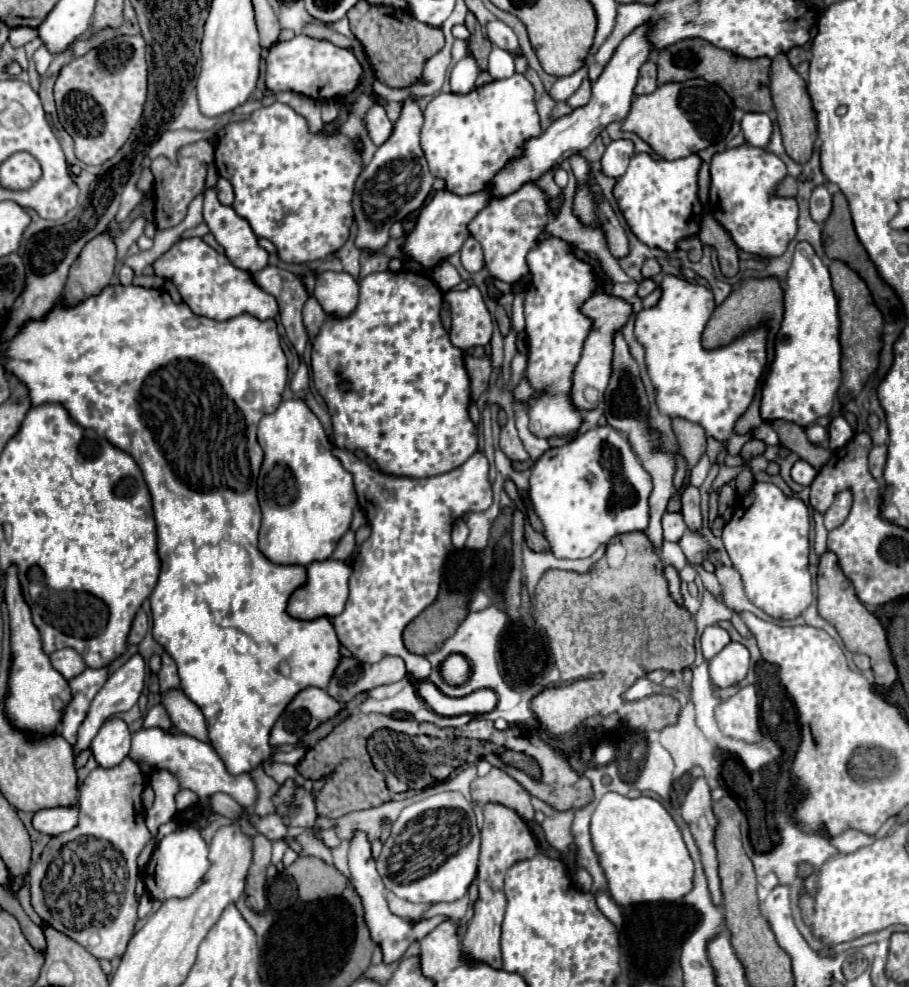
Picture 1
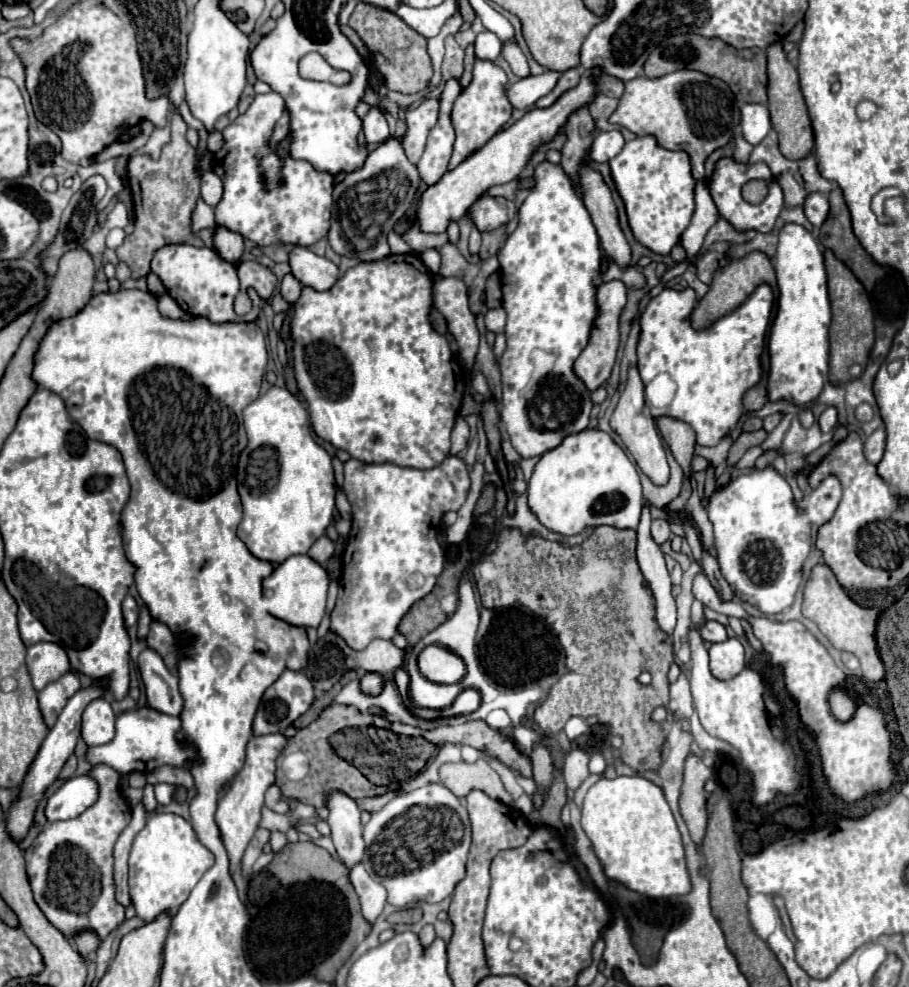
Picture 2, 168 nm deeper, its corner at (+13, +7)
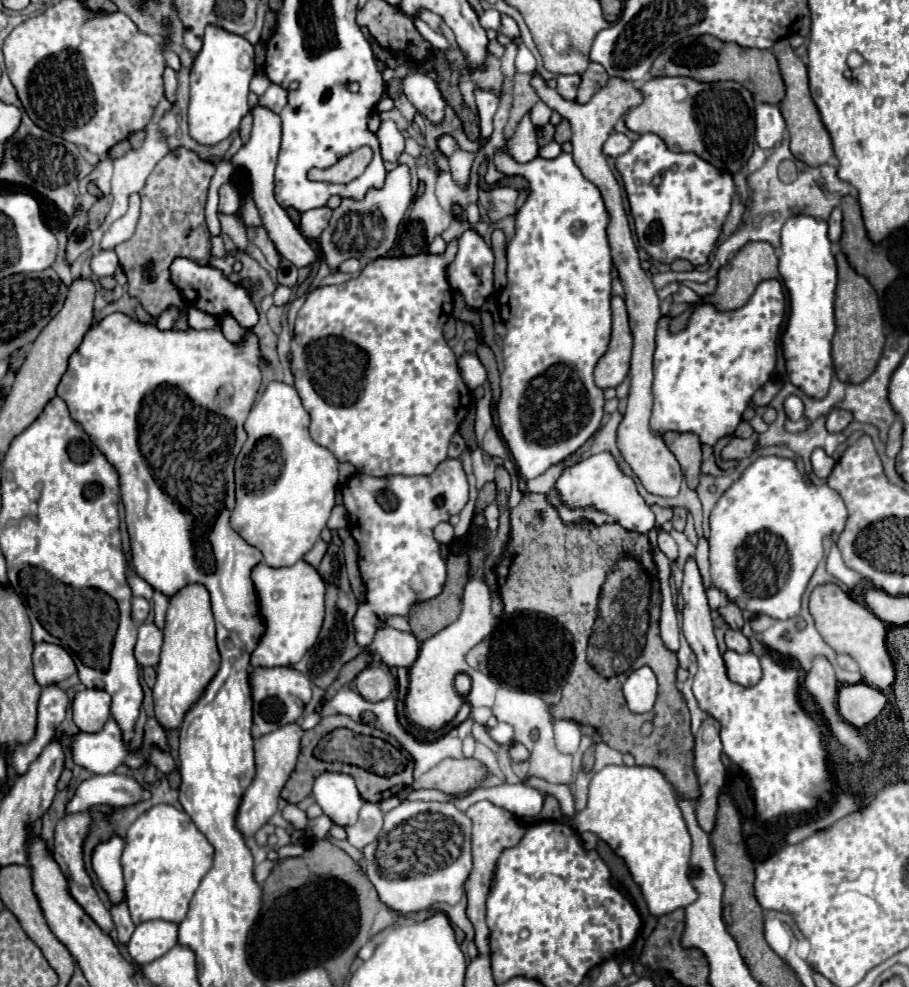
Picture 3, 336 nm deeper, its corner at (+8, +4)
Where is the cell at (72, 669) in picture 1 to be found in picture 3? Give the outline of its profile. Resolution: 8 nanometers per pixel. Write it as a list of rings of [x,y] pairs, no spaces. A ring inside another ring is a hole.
[[[40,642],[34,646],[32,662],[34,662],[34,678],[42,688],[58,684],[76,672],[72,656],[62,646],[48,642]]]

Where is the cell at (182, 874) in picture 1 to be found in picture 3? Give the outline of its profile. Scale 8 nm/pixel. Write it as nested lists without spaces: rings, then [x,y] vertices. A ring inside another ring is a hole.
[[[154,806],[148,812],[144,812],[128,830],[126,846],[122,852],[122,868],[124,868],[124,882],[126,882],[126,898],[128,908],[134,924],[142,924],[148,920],[166,920],[180,924],[186,914],[190,900],[204,878],[204,874],[212,868],[214,862],[214,850],[210,842],[200,834],[192,818],[188,818],[186,812],[176,810],[174,806]]]

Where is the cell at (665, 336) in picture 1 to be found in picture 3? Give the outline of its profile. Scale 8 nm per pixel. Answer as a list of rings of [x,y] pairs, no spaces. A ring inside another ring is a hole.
[[[764,280],[752,296],[752,300],[738,310],[718,312],[710,304],[700,304],[690,316],[688,326],[678,334],[670,334],[670,316],[662,316],[658,322],[654,352],[654,408],[650,418],[650,426],[654,428],[654,432],[694,432],[700,438],[700,442],[708,446],[714,446],[720,438],[734,434],[736,426],[742,422],[744,410],[752,400],[752,394],[768,382],[776,366],[776,340],[784,320],[784,310],[786,300],[780,282]],[[724,334],[728,334],[728,346],[718,346],[722,344]]]

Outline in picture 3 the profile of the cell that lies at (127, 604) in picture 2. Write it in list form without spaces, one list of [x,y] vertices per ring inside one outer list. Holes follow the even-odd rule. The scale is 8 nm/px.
[[[134,598],[134,600],[132,600],[132,620],[134,620],[136,624],[142,624],[142,622],[146,620],[148,612],[150,612],[148,600],[144,600],[144,598]]]

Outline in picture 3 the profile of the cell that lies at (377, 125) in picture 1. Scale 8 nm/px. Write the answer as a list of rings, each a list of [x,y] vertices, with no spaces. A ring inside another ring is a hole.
[[[392,120],[380,122],[376,138],[382,148],[382,158],[390,160],[390,162],[398,162],[398,156],[404,150],[404,136],[396,128],[396,124]]]

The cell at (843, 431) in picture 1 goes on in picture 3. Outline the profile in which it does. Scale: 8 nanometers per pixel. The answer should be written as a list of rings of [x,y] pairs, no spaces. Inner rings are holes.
[[[836,408],[826,416],[826,430],[828,432],[842,432],[850,422],[852,422],[852,414]]]

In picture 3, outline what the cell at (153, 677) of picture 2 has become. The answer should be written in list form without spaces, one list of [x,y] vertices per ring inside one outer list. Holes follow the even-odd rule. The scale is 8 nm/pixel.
[[[142,624],[138,628],[138,642],[136,642],[136,660],[142,668],[156,666],[160,662],[162,650],[162,632],[154,624]]]

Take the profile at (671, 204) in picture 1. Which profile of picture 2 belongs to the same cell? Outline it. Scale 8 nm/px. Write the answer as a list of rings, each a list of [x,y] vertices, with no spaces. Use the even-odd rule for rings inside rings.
[[[653,135],[635,137],[609,161],[615,187],[627,207],[627,217],[635,239],[653,253],[667,255],[687,229],[695,211],[695,177],[685,151],[659,147]]]

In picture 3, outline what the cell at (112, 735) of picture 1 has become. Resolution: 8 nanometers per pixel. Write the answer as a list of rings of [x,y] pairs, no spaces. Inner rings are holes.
[[[82,690],[74,698],[74,722],[82,732],[100,732],[110,718],[110,696],[104,690]]]

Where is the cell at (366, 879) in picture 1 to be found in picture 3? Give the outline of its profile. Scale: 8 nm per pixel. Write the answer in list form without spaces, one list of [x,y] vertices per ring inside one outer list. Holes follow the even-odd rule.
[[[324,772],[314,782],[314,800],[322,812],[338,826],[354,826],[364,806],[352,776]]]

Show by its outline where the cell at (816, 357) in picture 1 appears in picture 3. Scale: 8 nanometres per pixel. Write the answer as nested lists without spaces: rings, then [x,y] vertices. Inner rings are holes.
[[[792,216],[781,230],[778,270],[790,296],[790,316],[782,334],[782,354],[790,382],[810,398],[824,398],[834,376],[830,352],[836,331],[836,260],[830,246],[828,224],[812,216]]]

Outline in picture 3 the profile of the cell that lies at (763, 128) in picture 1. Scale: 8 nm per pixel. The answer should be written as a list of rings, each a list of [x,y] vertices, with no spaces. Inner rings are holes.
[[[758,104],[756,106],[756,144],[762,150],[774,148],[784,136],[784,118],[778,106]]]

